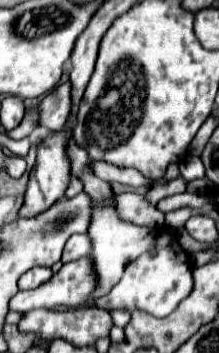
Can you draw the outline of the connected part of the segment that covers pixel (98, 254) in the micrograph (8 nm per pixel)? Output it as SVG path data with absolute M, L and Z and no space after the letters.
M70 134L68 142L66 142L66 154L70 160L70 174L72 178L78 178L84 184L84 192L92 198L92 220L88 226L88 236L92 242L92 250L90 250L90 260L92 260L92 268L96 274L96 288L90 294L92 300L108 294L122 278L124 268L134 262L136 258L140 258L142 254L150 252L154 254L154 246L156 246L156 232L152 232L150 228L132 224L128 220L122 220L114 208L114 192L112 192L112 184L106 180L100 180L94 172L92 172L92 160L88 156L88 152L76 144L74 136Z

